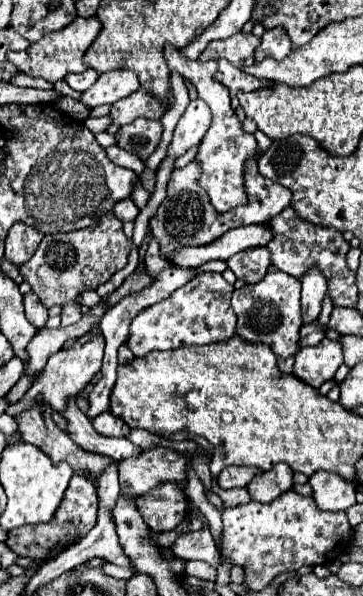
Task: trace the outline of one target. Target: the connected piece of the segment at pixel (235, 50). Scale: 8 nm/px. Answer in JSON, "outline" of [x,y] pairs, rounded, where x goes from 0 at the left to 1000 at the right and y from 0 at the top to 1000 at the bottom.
{"outline":[[[647,55],[625,65],[598,65],[598,69],[581,69],[565,86],[548,92],[548,106],[565,106],[576,99],[625,99],[636,109],[658,112],[658,116],[675,116],[686,109],[702,106],[697,99],[697,89],[702,82],[713,79],[713,65],[697,59],[697,55]]]}

